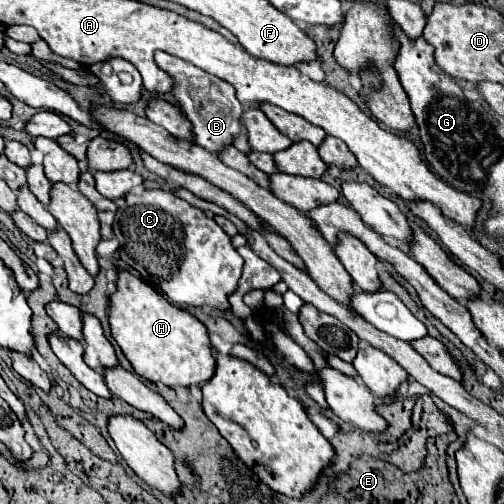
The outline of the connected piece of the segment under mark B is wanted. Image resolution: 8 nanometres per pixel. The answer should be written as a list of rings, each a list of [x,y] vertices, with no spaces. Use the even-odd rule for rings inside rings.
[[[156,51],[154,57],[156,57],[158,67],[174,79],[172,95],[178,101],[186,119],[192,123],[194,141],[214,155],[218,155],[220,151],[230,147],[234,143],[234,139],[240,133],[244,133],[244,127],[242,127],[244,107],[242,107],[242,103],[238,103],[234,87],[230,83],[226,83],[224,79],[218,79],[198,67],[192,67],[192,63],[186,63],[178,57],[172,57],[164,51]]]

